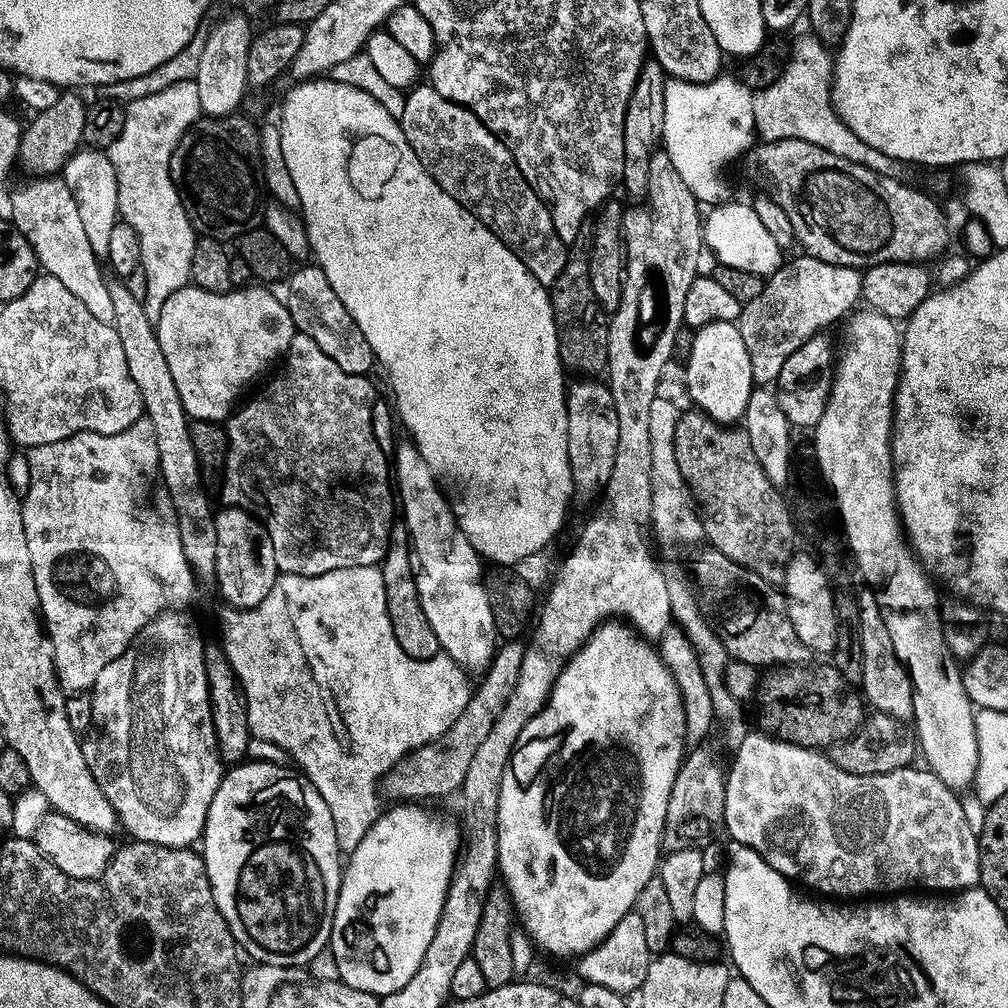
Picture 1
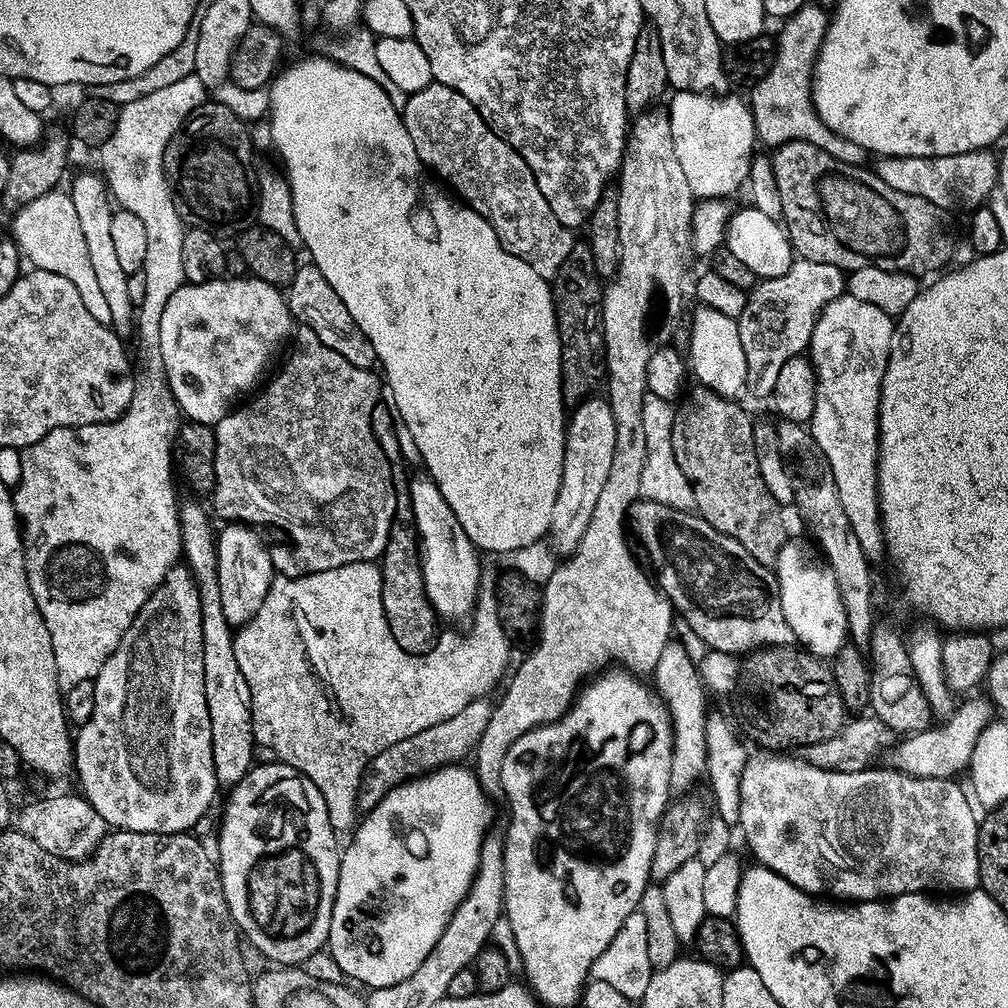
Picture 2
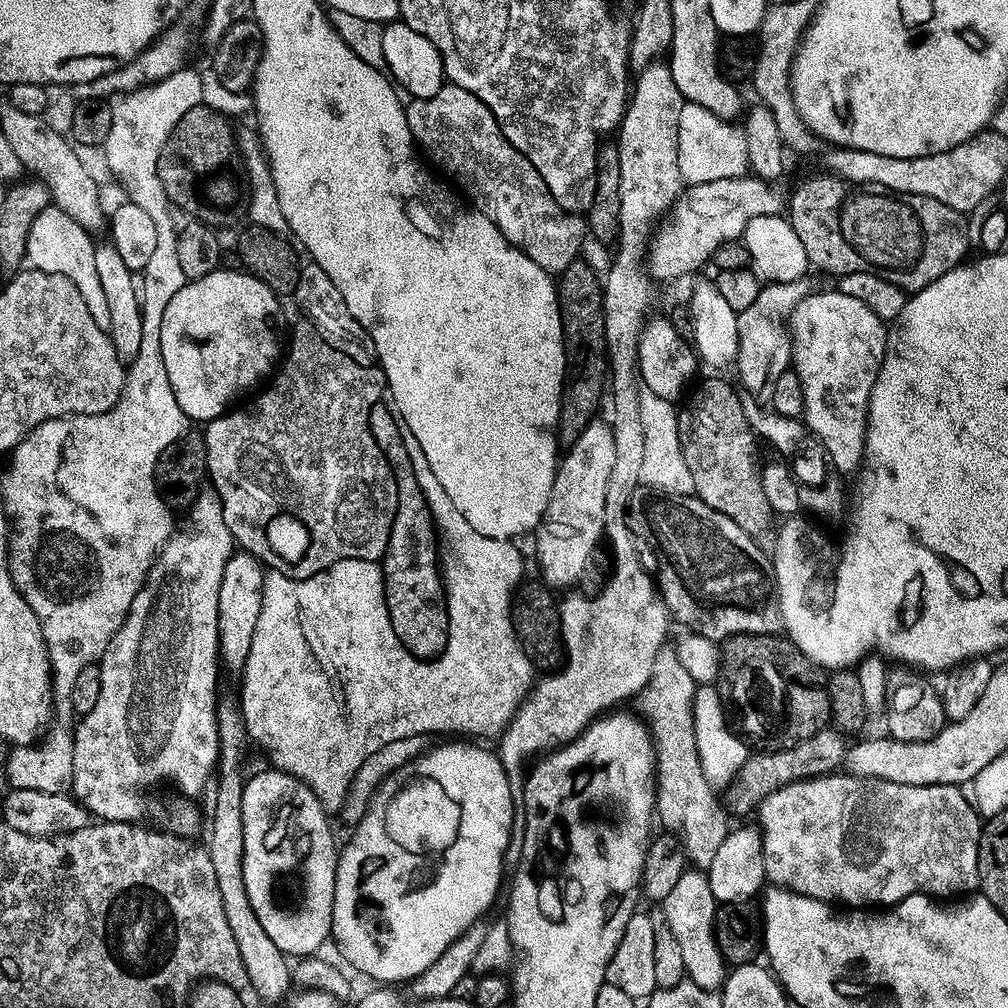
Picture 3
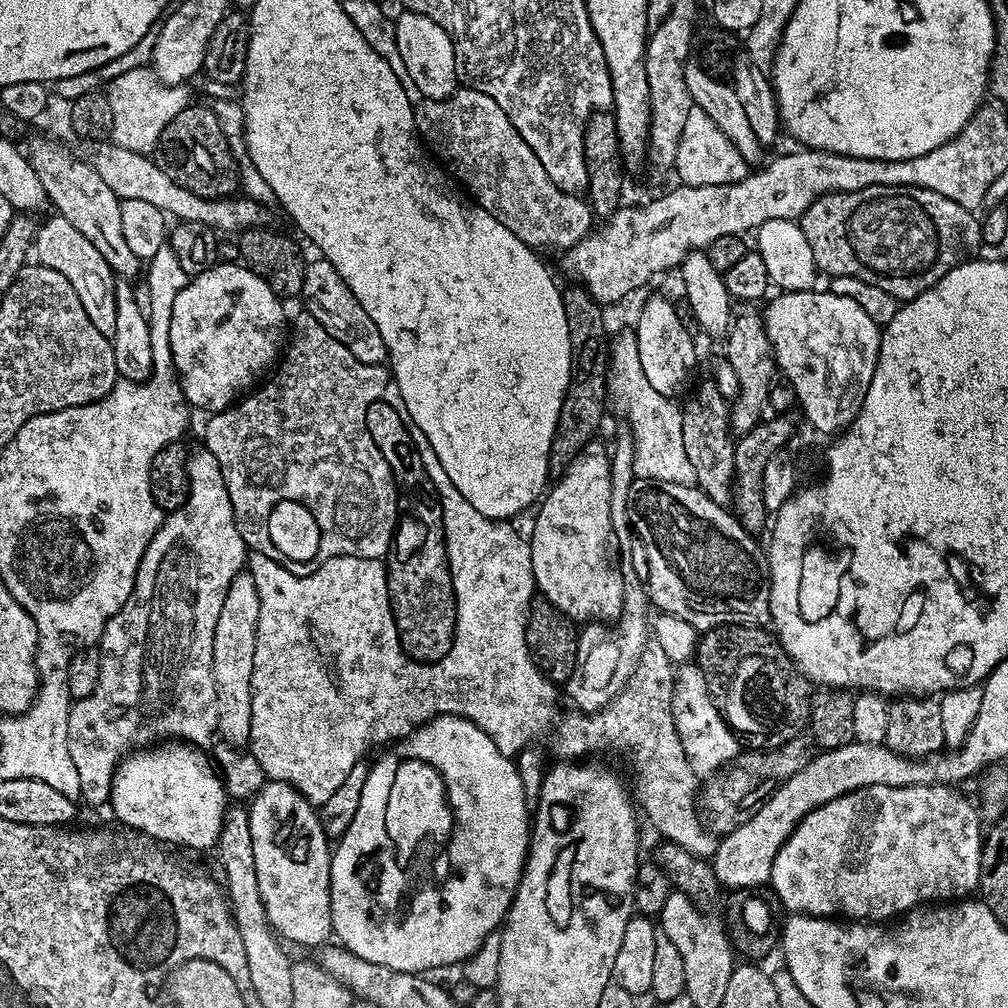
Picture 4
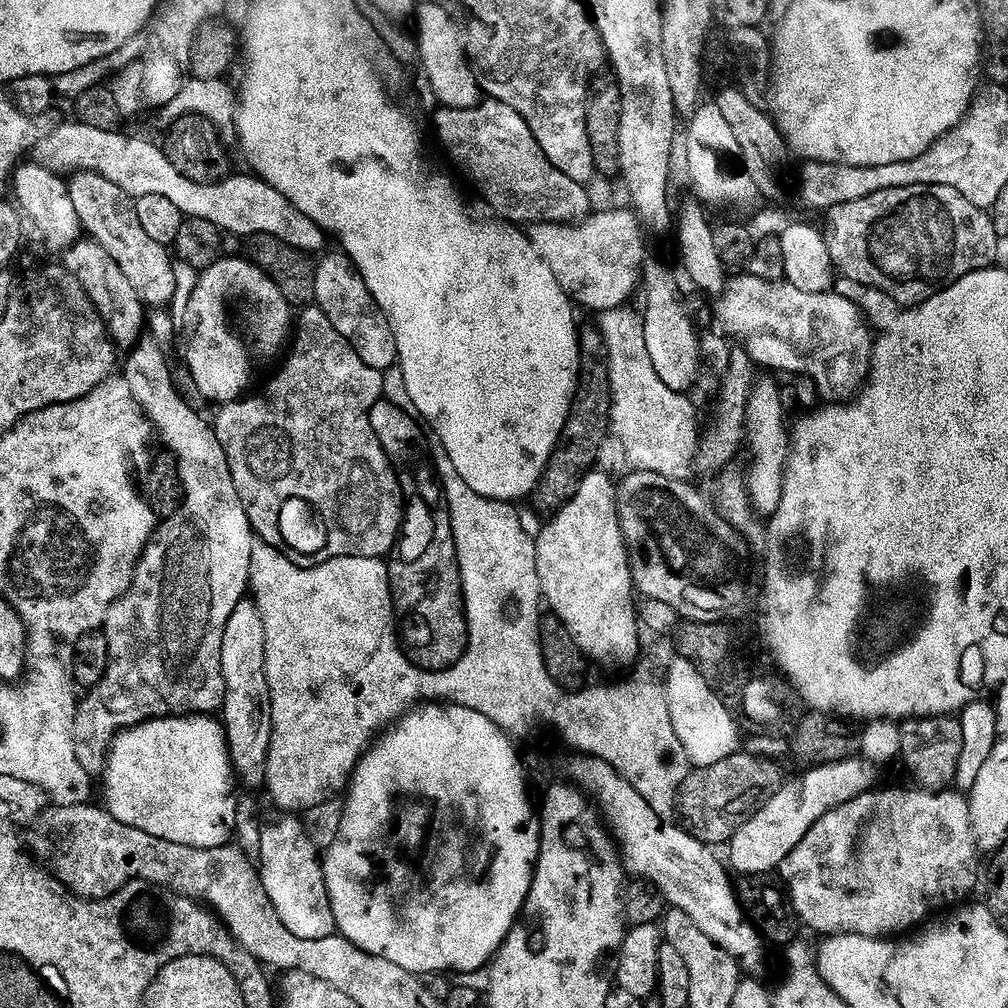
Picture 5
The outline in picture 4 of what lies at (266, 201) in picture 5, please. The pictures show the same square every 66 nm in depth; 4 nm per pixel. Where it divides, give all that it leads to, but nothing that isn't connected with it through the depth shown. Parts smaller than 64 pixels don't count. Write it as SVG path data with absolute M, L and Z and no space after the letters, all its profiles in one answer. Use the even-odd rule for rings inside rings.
M111 142L100 144L90 155L90 163L96 173L114 190L121 201L126 199L141 199L153 203L177 221L197 220L206 226L219 230L221 233L239 233L241 230L255 228L261 223L261 205L240 194L235 198L221 198L218 200L207 200L182 186L178 186L173 180L156 165L155 159L149 158L141 152L132 152ZM237 199L237 200L236 200ZM176 216L176 217L173 217ZM260 220L260 221L259 221ZM224 231L224 232L223 232Z

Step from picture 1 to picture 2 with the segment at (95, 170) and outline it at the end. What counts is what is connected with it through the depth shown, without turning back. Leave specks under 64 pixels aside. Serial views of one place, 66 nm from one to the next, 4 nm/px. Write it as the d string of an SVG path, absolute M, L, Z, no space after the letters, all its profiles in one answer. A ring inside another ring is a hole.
M80 172L72 180L70 195L74 202L74 210L78 210L78 222L82 222L82 238L86 238L86 246L90 250L90 267L98 278L98 287L110 305L111 327L117 333L132 332L134 328L134 292L128 289L130 276L123 272L114 251L113 237L110 235L110 224L114 213L114 204L103 175L92 172Z

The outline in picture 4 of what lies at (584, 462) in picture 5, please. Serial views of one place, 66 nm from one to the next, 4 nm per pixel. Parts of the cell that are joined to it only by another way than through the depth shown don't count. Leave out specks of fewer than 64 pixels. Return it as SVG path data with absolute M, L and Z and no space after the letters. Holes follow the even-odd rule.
M568 286L563 289L566 326L570 326L570 346L572 347L572 380L564 391L562 410L558 414L556 437L552 439L552 460L571 462L587 444L597 439L596 431L604 420L604 403L610 400L610 331L604 325L604 312L601 301L596 300L582 286Z

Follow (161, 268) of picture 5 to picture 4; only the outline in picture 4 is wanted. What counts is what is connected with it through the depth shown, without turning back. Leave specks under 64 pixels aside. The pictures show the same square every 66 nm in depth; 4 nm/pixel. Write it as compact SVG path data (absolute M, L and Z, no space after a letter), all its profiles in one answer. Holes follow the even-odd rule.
M47 135L32 136L28 140L26 155L34 174L38 174L38 182L42 182L42 190L46 190L49 205L62 217L78 234L82 234L95 246L98 254L106 258L113 273L120 278L133 278L141 275L142 261L127 246L127 240L122 234L121 199L102 182L95 168L87 159L79 160L59 139Z

